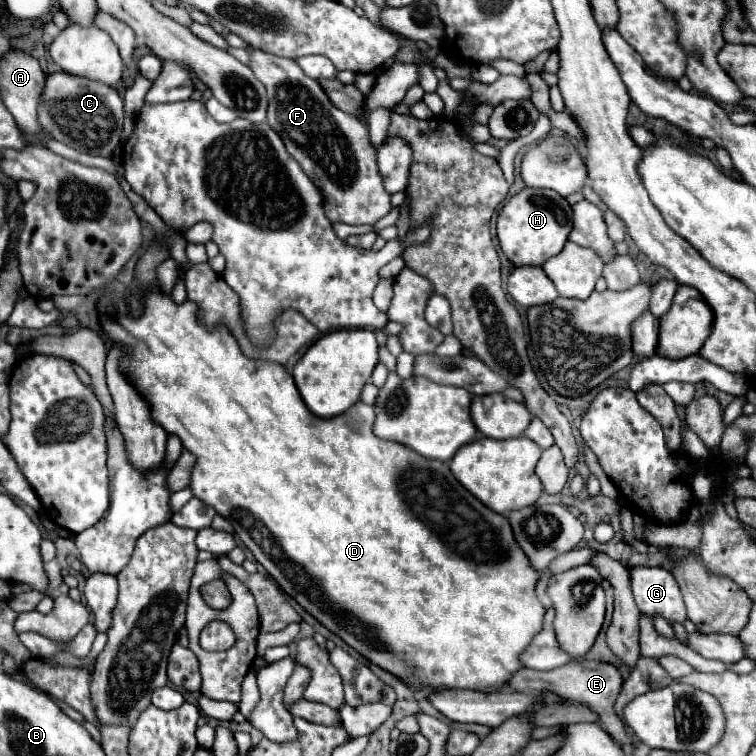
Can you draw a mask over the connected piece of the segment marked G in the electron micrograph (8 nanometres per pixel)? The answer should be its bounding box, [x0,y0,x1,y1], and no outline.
[629,566,687,622]

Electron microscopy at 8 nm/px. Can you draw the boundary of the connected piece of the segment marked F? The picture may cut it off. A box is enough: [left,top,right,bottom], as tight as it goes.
[247,46,391,226]

